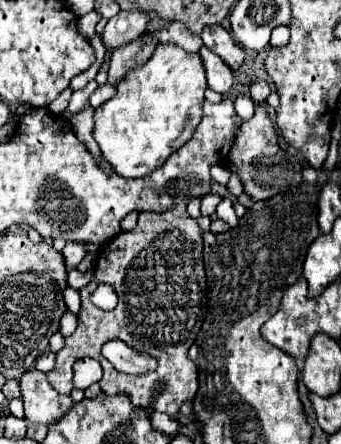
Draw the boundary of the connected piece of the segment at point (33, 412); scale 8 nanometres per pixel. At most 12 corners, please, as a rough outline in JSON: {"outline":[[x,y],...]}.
{"outline":[[27,370],[19,382],[29,422],[51,426],[73,408],[45,374]]}

